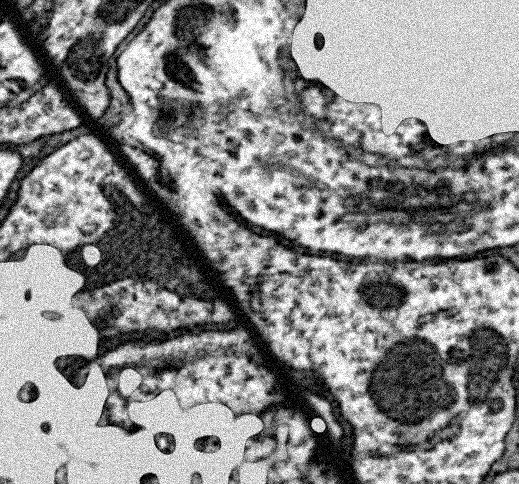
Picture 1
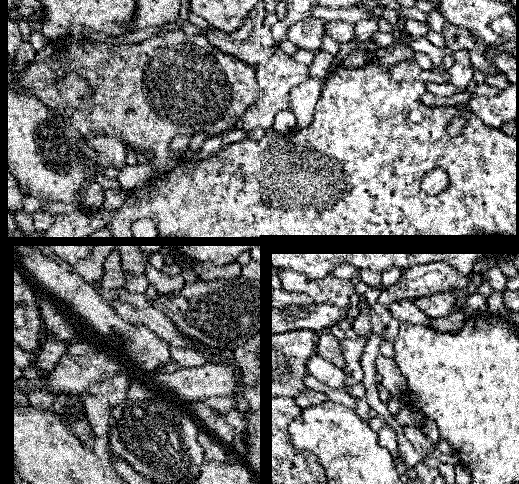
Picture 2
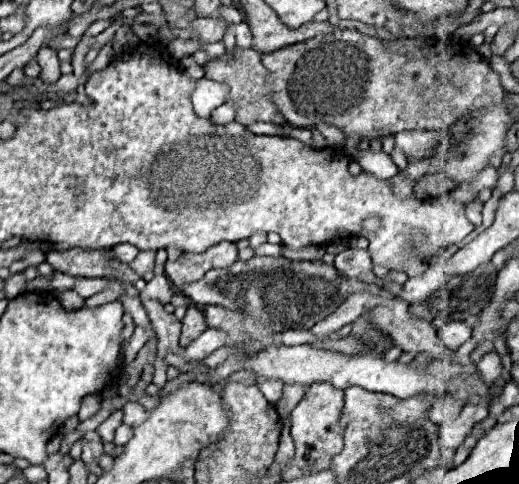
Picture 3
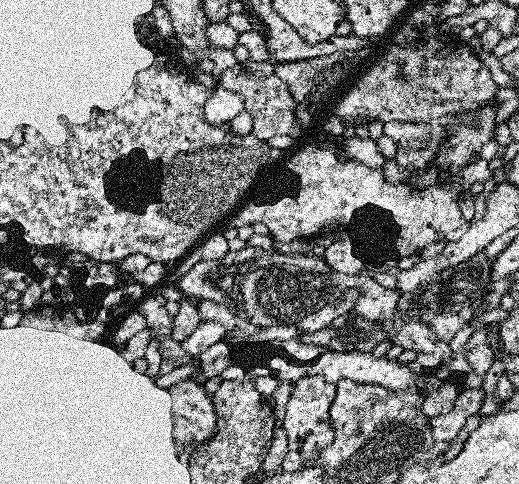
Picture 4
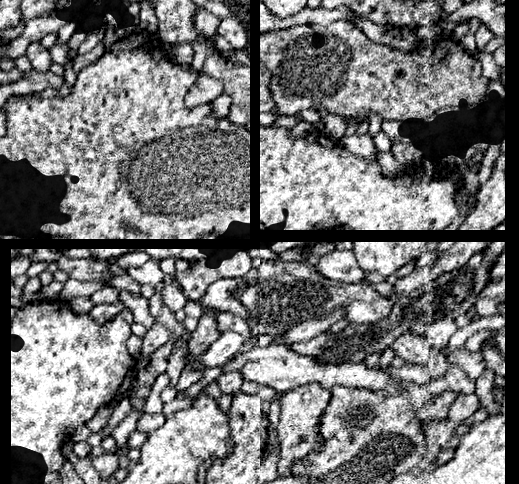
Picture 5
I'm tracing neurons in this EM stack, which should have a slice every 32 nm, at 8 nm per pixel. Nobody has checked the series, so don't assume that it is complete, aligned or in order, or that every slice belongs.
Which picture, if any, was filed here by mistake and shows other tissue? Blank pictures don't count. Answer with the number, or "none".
1

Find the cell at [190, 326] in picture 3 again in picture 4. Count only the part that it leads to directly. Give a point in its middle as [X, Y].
[188, 319]

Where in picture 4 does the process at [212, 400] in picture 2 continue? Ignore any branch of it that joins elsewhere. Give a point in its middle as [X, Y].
[285, 389]

